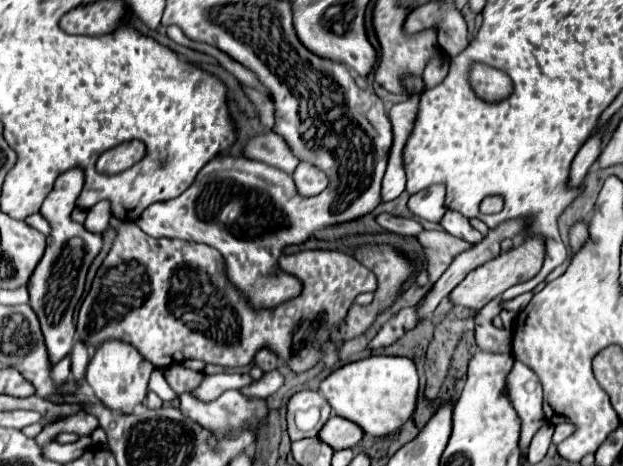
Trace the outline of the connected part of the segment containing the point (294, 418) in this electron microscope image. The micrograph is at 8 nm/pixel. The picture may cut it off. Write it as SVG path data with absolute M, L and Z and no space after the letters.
M316 390L296 392L288 402L288 432L292 440L316 436L330 418L330 404Z

